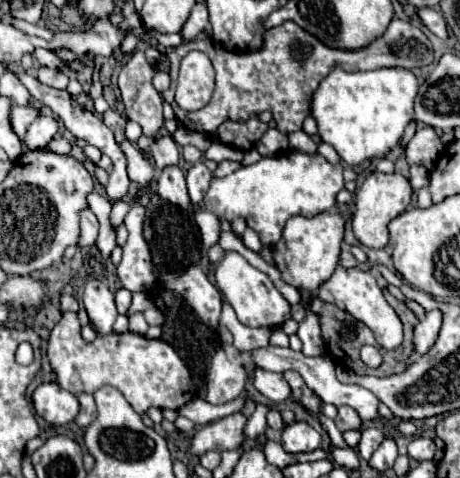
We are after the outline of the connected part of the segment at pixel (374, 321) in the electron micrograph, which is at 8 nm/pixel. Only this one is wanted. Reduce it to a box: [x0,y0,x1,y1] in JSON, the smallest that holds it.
[319,265,402,349]

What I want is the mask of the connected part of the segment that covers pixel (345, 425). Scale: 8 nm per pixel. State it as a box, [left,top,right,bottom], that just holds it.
[336,405,362,433]

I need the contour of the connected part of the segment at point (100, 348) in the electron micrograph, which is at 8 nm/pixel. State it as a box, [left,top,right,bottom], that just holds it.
[48,311,196,415]

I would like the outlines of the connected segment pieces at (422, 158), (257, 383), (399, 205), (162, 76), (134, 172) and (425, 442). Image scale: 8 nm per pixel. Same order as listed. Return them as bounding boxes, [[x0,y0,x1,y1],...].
[[406,127,444,171],[254,369,292,403],[352,171,412,249],[152,69,170,93],[120,141,154,187],[408,437,436,461]]

